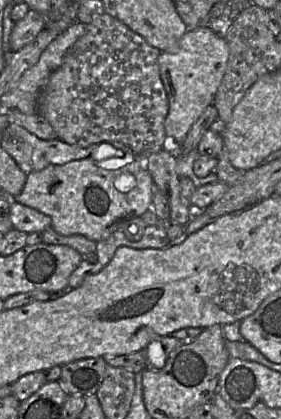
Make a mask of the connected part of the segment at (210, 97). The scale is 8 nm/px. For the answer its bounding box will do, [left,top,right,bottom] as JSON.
[158,26,229,148]

